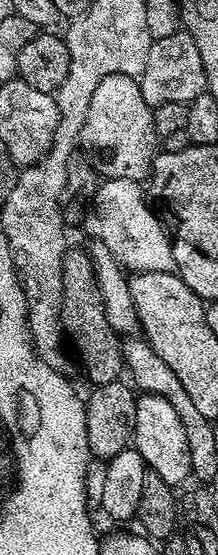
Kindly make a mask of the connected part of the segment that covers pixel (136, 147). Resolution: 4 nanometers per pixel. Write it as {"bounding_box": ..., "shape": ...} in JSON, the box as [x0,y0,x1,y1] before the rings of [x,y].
{"bounding_box":[80,75,159,180],"shape":[[[133,75],[104,77],[104,81],[96,85],[96,93],[92,93],[92,105],[88,105],[88,117],[86,124],[82,126],[80,140],[81,150],[89,157],[94,170],[107,179],[145,180],[153,168],[159,143],[159,135],[154,131],[154,112],[148,101],[144,101],[144,93],[140,89],[138,79]]]}

